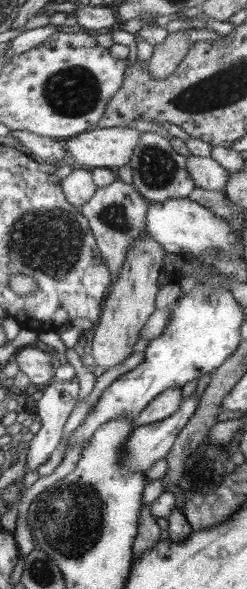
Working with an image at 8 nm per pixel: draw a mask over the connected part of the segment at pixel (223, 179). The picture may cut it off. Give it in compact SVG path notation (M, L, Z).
M186 157L189 175L194 179L196 187L206 190L224 191L230 173L216 163L211 157Z

